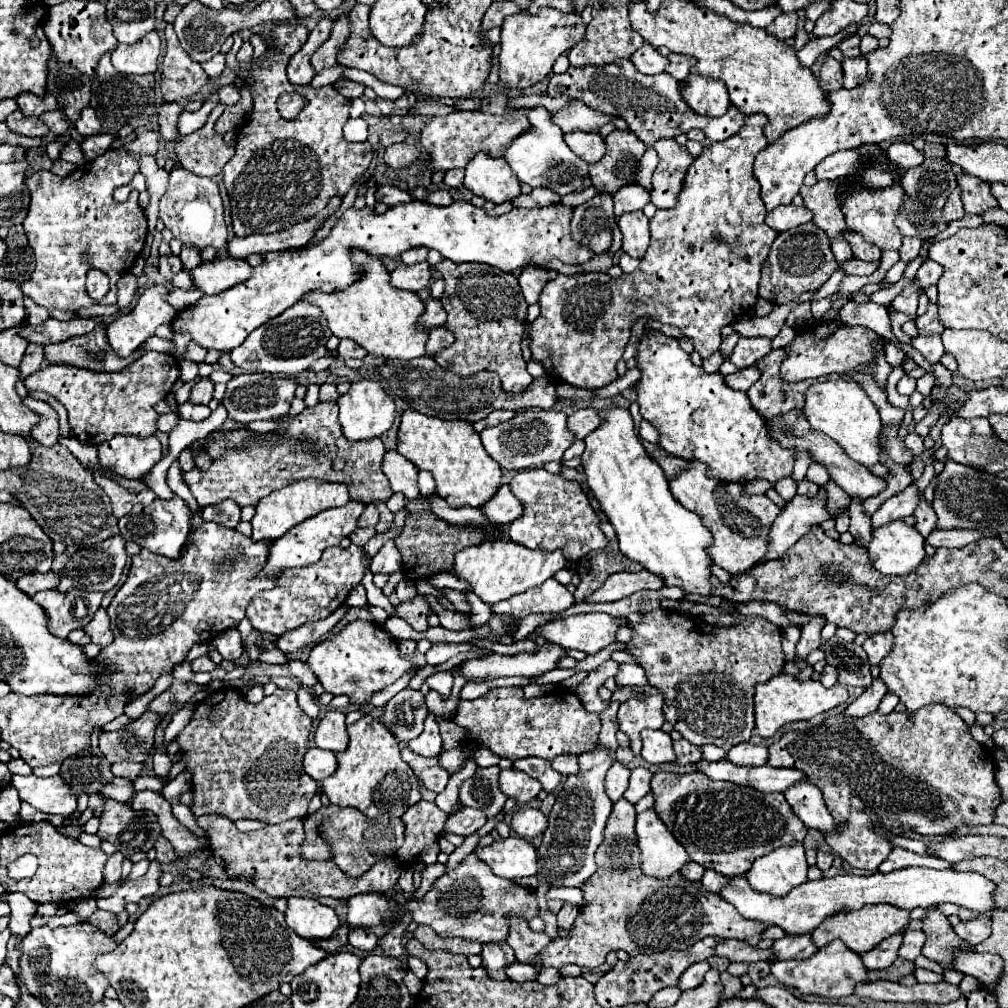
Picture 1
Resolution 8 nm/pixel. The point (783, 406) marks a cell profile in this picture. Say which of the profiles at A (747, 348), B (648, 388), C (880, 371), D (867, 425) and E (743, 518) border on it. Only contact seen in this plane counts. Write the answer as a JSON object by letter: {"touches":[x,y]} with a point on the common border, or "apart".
{"A":{"touches":[763,357]},"B":{"touches":[753,406]},"C":{"touches":[784,379]},"D":{"touches":[804,395]},"E":"apart"}

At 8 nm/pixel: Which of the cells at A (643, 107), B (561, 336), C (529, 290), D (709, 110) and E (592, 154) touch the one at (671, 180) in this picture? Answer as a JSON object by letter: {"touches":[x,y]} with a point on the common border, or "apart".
{"A":{"touches":[662,138]},"B":{"touches":[681,187]},"C":"apart","D":"apart","E":"apart"}

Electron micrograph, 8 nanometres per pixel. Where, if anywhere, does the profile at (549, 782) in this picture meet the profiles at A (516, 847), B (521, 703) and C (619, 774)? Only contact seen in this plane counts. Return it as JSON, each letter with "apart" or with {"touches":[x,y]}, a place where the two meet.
{"A":"apart","B":{"touches":[533,756]},"C":"apart"}

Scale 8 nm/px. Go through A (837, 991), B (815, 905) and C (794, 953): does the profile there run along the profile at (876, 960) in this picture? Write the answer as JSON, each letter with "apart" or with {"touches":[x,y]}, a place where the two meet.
{"A":{"touches":[863,963]},"B":"apart","C":"apart"}

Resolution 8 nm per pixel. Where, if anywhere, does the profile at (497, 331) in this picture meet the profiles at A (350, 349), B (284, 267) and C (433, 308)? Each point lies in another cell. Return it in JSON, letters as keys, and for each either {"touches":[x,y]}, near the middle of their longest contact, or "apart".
{"A":"apart","B":{"touches":[477,262]},"C":{"touches":[444,310]}}

